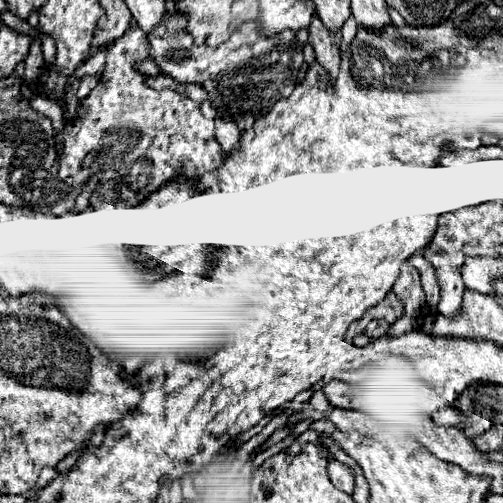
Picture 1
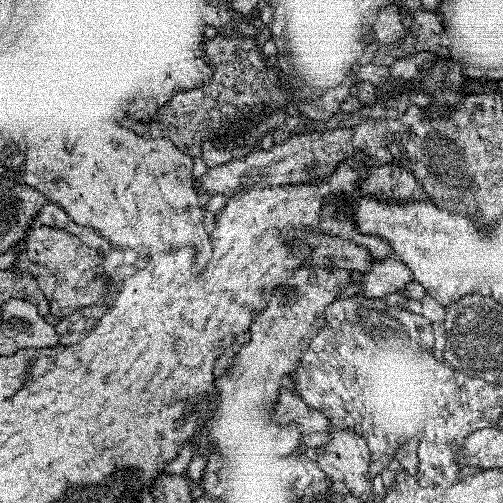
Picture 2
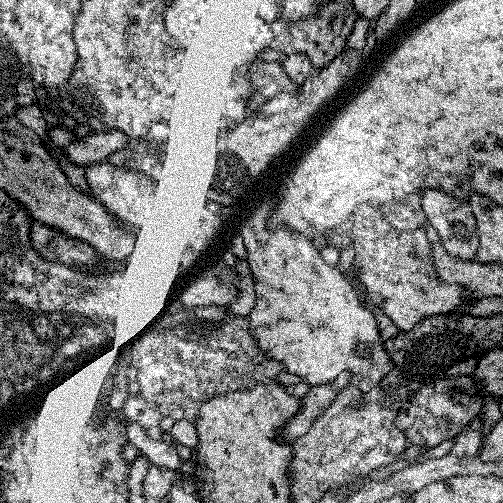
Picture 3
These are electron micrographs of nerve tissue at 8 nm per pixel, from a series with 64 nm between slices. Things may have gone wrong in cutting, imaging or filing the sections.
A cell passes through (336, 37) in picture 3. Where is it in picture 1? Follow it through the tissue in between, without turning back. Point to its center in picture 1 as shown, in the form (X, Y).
(220, 7)

